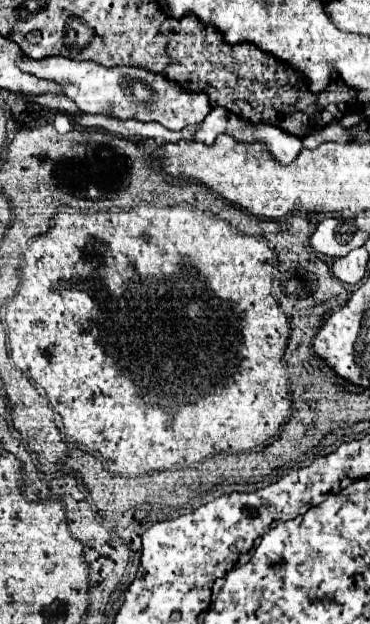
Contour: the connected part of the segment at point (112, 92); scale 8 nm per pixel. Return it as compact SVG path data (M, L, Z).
M23 57L19 61L21 69L33 73L41 79L61 81L69 99L77 103L83 113L107 115L115 119L137 119L137 121L157 121L167 129L183 129L193 123L201 123L211 111L205 95L187 93L177 83L165 79L159 73L151 73L137 67L113 67L107 69L95 61L75 61L69 57L45 57L43 61L33 61Z

